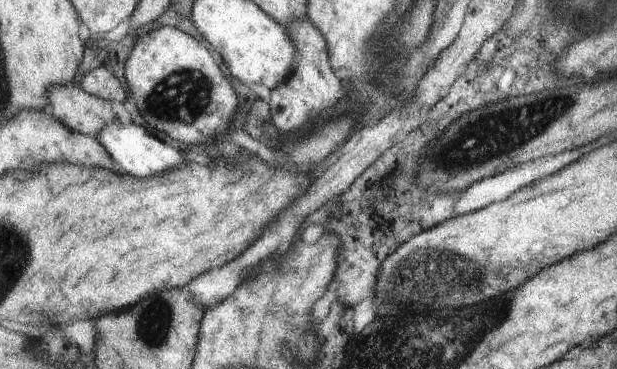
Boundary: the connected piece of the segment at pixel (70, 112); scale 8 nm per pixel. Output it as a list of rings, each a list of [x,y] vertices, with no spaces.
[[[76,85],[54,87],[52,89],[52,115],[82,135],[98,137],[110,125],[118,123],[118,115],[112,109],[112,101],[88,93]]]

